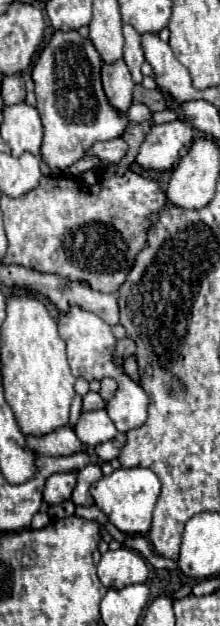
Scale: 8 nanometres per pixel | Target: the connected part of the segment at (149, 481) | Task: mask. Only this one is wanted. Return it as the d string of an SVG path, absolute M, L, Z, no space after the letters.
M118 468L110 476L102 476L92 484L90 494L96 506L108 516L108 520L124 534L146 534L152 524L152 510L160 494L158 476L146 468Z

